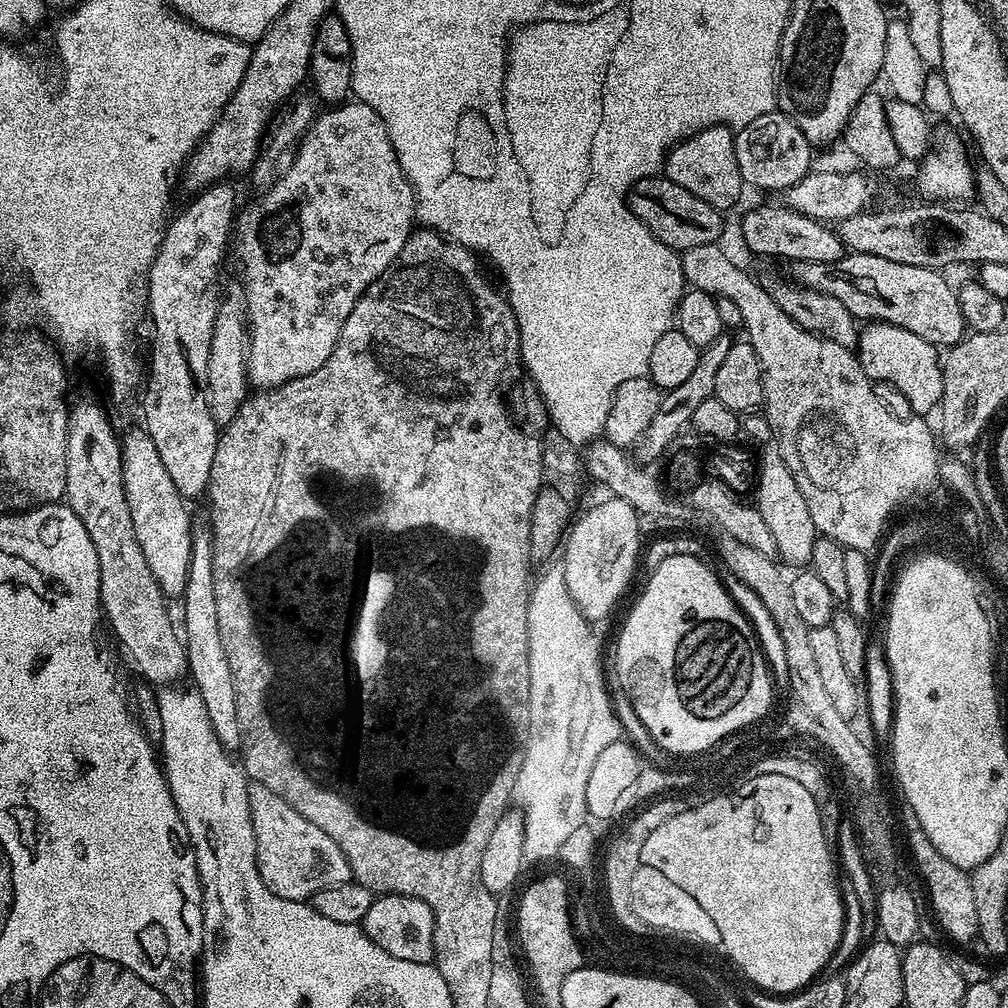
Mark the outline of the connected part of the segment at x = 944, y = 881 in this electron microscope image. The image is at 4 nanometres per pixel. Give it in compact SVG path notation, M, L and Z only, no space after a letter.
M904 810L900 820L908 831L908 848L912 851L912 860L918 871L922 872L925 884L928 886L928 900L932 903L932 912L940 923L940 928L956 944L961 944L965 953L975 957L983 955L983 944L980 940L981 927L978 921L977 907L974 901L972 873L967 868L954 866L926 838L918 818L910 810Z

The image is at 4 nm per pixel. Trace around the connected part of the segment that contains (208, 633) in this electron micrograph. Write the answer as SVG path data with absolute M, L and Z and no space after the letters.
M193 527L188 585L183 592L182 602L182 639L184 649L188 651L191 687L196 689L202 702L206 702L206 714L209 715L210 724L214 726L214 732L218 734L222 746L229 750L239 749L244 742L244 731L238 718L238 694L234 694L234 674L230 674L230 658L226 658L226 646L222 646L222 633L218 630L218 606L214 602L214 550L211 527Z

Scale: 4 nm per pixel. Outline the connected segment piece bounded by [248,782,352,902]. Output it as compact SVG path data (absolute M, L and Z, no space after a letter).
M265 784L248 785L248 801L252 829L256 839L256 861L262 882L270 886L278 898L311 901L314 894L323 888L337 888L352 880L352 867L346 854L310 818L302 818L286 798L282 798Z

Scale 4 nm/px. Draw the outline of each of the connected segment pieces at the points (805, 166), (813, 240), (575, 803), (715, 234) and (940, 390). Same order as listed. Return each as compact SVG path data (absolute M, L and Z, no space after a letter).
M779 110L762 114L762 118L754 118L754 122L735 133L734 139L740 177L749 189L761 188L764 192L783 193L813 167L813 145L808 143L806 134L798 130L795 122Z
M772 204L752 208L740 220L740 236L756 256L781 256L784 260L800 260L801 265L838 262L846 255L839 231L823 220L806 218L794 210Z
M563 567L548 568L540 576L540 581L533 583L528 597L528 661L530 662L530 718L528 719L528 745L524 751L524 761L522 770L518 770L516 785L512 791L515 803L524 818L524 858L525 861L544 860L547 856L555 857L562 842L574 833L578 827L586 824L586 809L584 807L584 795L586 794L586 782L590 776L590 770L594 766L594 758L602 754L602 750L607 744L621 739L620 720L616 717L616 712L612 709L612 704L608 701L608 692L604 689L604 672L600 669L600 644L596 641L596 636L592 633L593 625L584 619L584 615L578 610L574 598L566 590Z
M663 174L638 180L628 191L626 203L634 218L645 224L654 238L677 250L717 243L724 232L721 209L702 202L702 198L690 194L690 190L686 190L678 182L670 182Z
M868 322L859 333L858 359L869 380L885 380L916 414L935 413L944 393L944 369L938 348L900 326Z

